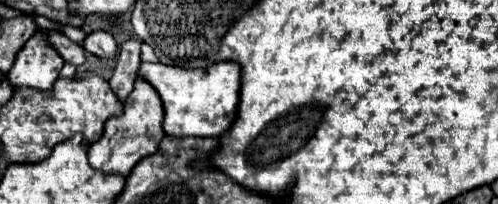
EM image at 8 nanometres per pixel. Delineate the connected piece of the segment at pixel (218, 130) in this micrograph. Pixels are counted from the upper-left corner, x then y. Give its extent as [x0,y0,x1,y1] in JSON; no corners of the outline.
[138,62,238,138]

